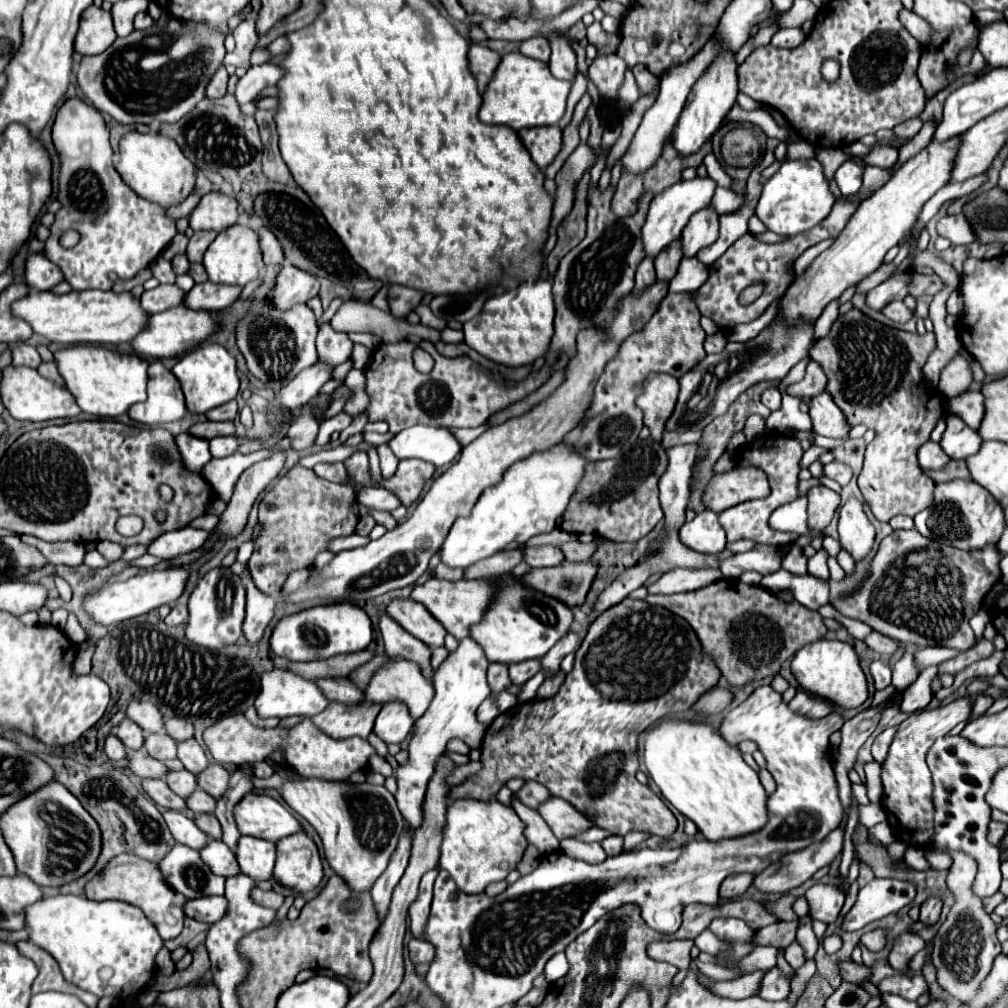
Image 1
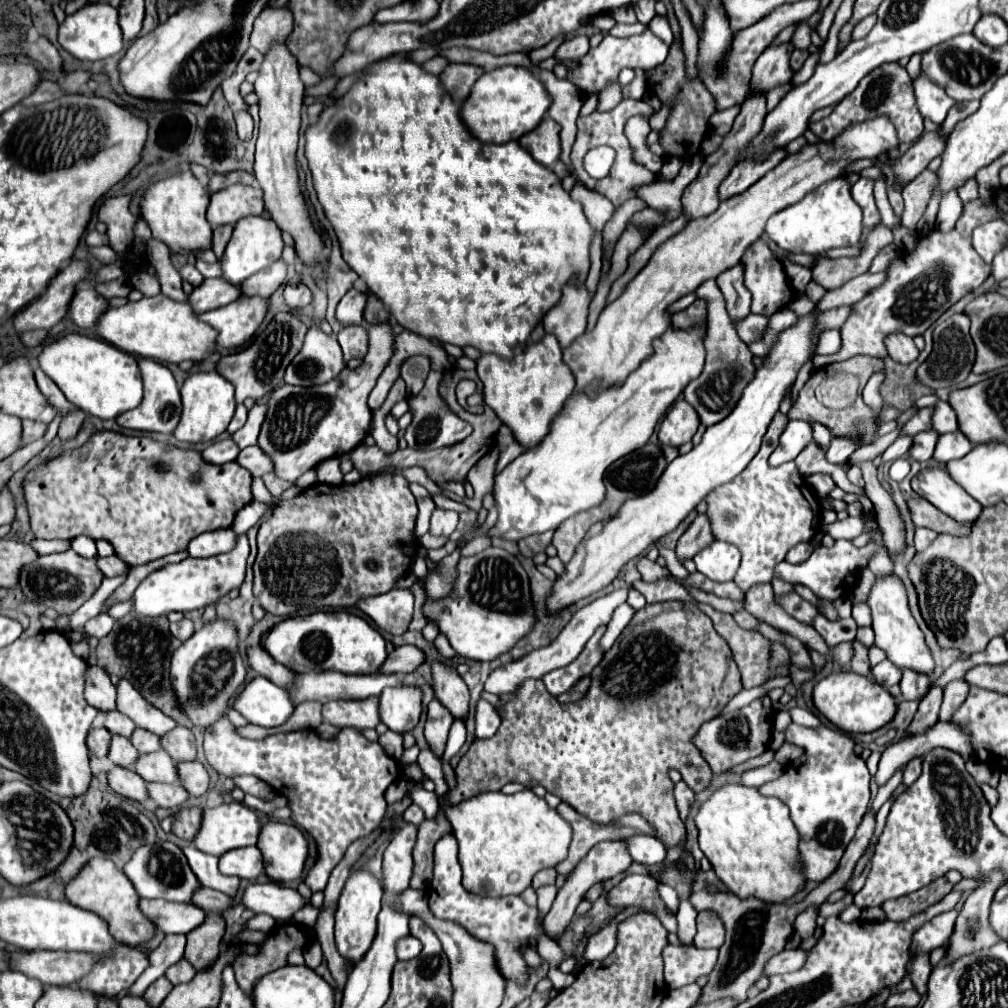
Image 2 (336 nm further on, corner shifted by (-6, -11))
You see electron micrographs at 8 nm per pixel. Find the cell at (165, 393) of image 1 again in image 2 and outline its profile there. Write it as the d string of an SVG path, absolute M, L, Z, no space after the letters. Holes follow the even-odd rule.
M138 358L138 364L140 364L140 370L142 370L142 380L144 380L144 400L138 408L120 414L116 418L116 422L122 428L128 428L128 430L148 430L148 432L172 434L174 428L180 422L180 412L182 412L178 384L174 380L172 372L164 364L148 360L148 358Z

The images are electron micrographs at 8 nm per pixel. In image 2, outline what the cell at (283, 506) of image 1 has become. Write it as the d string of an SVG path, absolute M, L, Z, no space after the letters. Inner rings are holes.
M380 472L374 476L366 476L360 478L356 484L340 484L340 486L330 486L330 484L316 484L306 488L304 492L300 492L298 496L294 496L292 500L278 500L272 508L272 514L260 524L258 528L258 556L254 562L254 596L258 598L258 602L262 604L262 608L270 614L278 614L278 616L292 616L298 610L322 610L322 608L350 608L356 606L358 600L368 598L368 596L380 596L386 594L388 590L392 590L394 582L398 580L398 576L408 572L408 546L410 546L410 562L414 560L412 556L416 554L416 544L414 544L414 522L416 522L416 500L408 488L408 480L398 474L398 472ZM374 562L376 568L370 568L368 564Z

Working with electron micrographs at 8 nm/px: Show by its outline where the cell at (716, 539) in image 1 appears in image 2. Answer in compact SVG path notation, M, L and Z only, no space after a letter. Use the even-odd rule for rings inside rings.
M714 540L694 556L696 570L714 582L728 582L740 566L740 552L734 544Z

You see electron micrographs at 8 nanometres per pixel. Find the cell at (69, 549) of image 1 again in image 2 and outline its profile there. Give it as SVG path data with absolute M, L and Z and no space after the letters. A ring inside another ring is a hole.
M108 556L108 558L98 558L96 560L98 564L98 570L106 576L106 578L112 578L112 576L118 576L122 574L128 566L118 558L118 556Z

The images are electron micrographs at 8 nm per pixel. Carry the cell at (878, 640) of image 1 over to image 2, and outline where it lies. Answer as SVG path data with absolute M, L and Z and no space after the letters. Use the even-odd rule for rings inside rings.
M902 668L902 680L900 680L900 688L902 688L902 696L904 700L914 700L914 698L922 698L928 692L928 676L922 672L914 672L908 668Z

